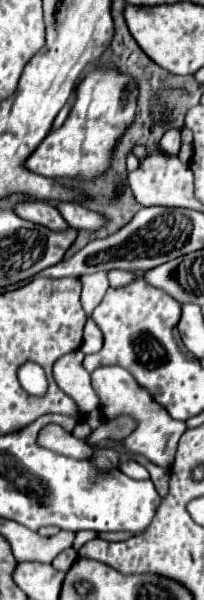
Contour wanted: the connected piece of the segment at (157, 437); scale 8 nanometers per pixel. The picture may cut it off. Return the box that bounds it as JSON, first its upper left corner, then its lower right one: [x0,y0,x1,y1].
[92,366,186,468]

